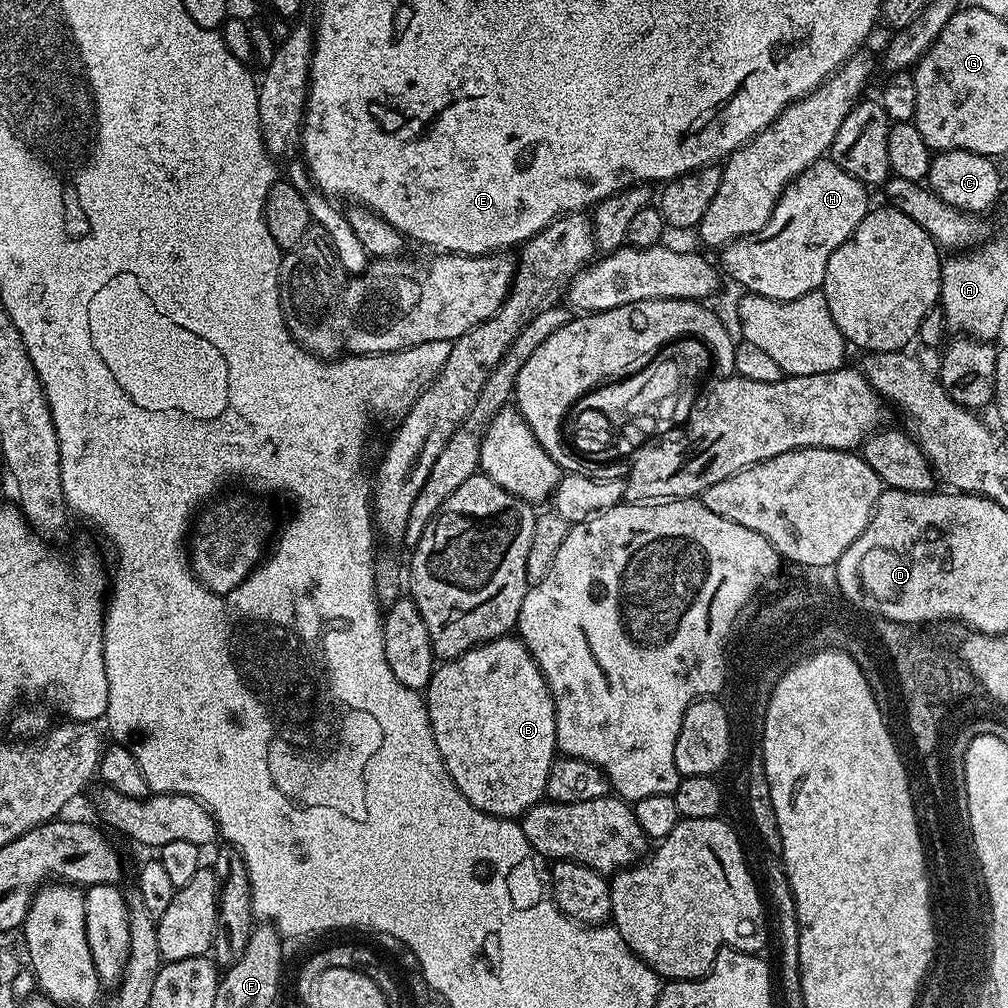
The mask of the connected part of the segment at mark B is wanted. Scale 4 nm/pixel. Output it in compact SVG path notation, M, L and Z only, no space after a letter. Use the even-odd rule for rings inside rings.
M512 634L500 636L496 640L471 648L466 654L462 654L458 658L443 661L432 673L432 681L428 683L426 689L426 703L434 742L438 746L438 754L442 754L442 762L446 766L450 778L458 786L458 790L462 790L464 797L474 806L478 806L478 810L491 816L520 818L528 809L545 799L544 791L550 774L550 766L558 755L556 751L556 711L542 670L534 662L534 658L528 653L527 646L519 638Z

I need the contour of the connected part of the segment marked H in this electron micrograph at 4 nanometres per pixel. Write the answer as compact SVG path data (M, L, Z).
M830 158L814 162L798 178L794 178L786 186L784 193L774 206L774 214L762 230L749 236L730 242L719 253L719 267L723 275L728 276L736 284L741 284L749 293L765 296L771 300L793 300L802 298L808 292L817 291L824 283L826 266L830 262L830 254L842 246L854 234L862 218L870 211L868 204L869 189L862 182L850 178L846 170L842 170Z

